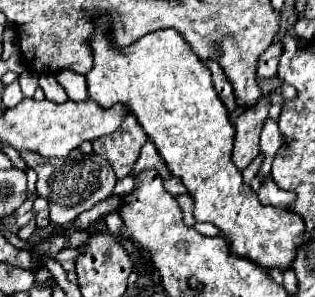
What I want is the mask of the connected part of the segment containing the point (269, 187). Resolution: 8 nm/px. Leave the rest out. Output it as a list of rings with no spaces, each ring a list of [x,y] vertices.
[[[270,176],[262,182],[262,186],[260,186],[260,190],[258,190],[258,198],[260,198],[262,204],[272,204],[272,206],[286,208],[286,210],[290,208],[290,202],[296,200],[296,196],[294,196],[292,192],[280,190],[280,188],[272,182]]]

